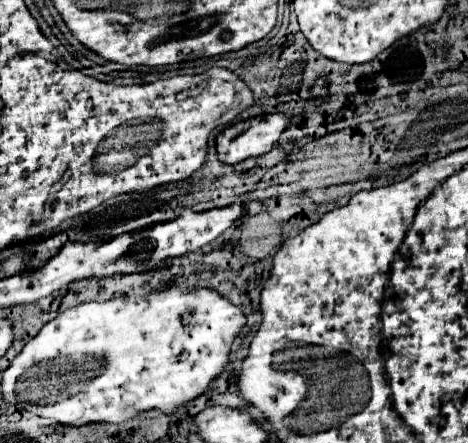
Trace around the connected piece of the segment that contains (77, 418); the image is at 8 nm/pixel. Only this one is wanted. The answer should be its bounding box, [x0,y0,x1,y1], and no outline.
[4,286,246,426]

